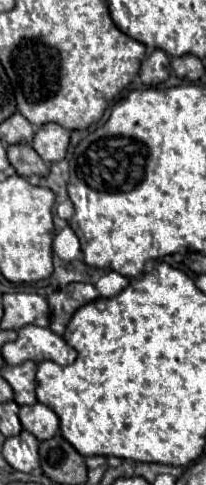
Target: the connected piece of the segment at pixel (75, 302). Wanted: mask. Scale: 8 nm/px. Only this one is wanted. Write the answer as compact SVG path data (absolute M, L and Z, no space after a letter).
M71 283L63 289L57 289L53 291L47 301L49 301L49 307L51 307L51 325L49 329L57 335L63 335L69 319L73 317L73 313L83 307L85 303L91 303L99 297L99 291L89 285L89 283Z

